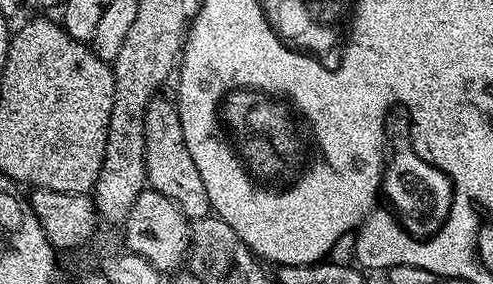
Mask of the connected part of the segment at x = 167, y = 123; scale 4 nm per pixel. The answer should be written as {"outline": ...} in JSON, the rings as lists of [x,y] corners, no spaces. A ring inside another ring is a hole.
{"outline":[[[161,94],[154,96],[145,111],[145,178],[148,187],[179,206],[186,220],[202,220],[211,212],[207,190],[203,187],[203,178],[199,178],[199,170],[187,150],[187,142],[183,142],[183,128],[179,122],[177,105],[172,99],[164,100],[163,97]]]}

